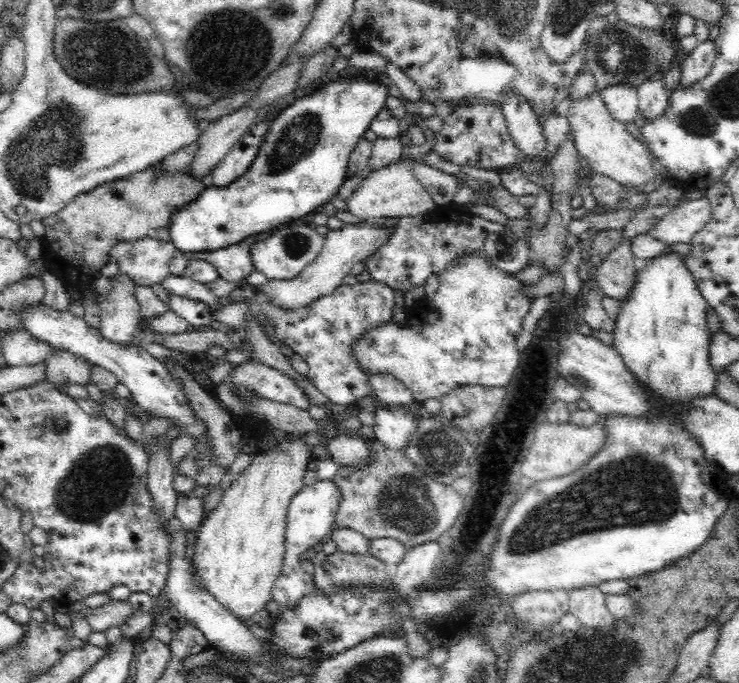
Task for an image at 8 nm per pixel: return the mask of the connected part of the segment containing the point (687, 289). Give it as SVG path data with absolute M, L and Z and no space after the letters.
M673 252L656 255L638 264L636 282L626 300L612 332L613 347L636 377L667 404L686 404L694 396L710 396L715 390L716 374L709 363L709 342L712 336L707 324L707 301L698 289L697 280L687 266L686 256Z

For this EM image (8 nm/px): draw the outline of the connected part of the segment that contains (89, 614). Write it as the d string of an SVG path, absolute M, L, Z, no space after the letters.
M112 599L110 602L93 609L86 605L82 606L81 613L86 618L86 622L90 624L92 632L106 632L112 626L121 625L134 610L128 600Z

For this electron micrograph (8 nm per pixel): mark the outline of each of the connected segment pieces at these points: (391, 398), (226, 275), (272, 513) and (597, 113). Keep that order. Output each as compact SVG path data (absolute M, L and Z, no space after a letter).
M376 373L371 376L373 394L371 397L383 405L412 406L416 403L413 393L392 373Z
M249 235L240 242L222 247L214 252L186 253L186 261L202 260L210 263L218 272L219 277L229 283L238 284L255 271L252 246L257 244L258 236Z
M287 436L283 441L278 441L277 445L273 450L259 450L253 454L250 465L240 473L240 478L230 486L230 488L224 490L221 501L209 512L208 518L204 520L200 530L196 537L196 544L194 544L194 552L191 556L191 565L195 570L195 576L199 580L199 583L207 590L208 593L214 597L214 600L218 602L222 608L225 608L228 613L233 614L236 618L252 618L254 614L262 612L264 615L263 608L266 606L266 602L270 602L272 598L272 590L274 582L281 573L281 564L283 562L283 556L285 551L284 537L285 537L285 518L287 517L287 506L290 499L304 486L303 478L307 471L307 465L311 456L311 447L313 442L307 440L307 438L296 438L295 436Z
M592 91L575 99L566 98L561 108L567 118L577 154L586 158L593 174L606 175L624 187L644 184L659 176L658 169L652 165L647 147L632 137L626 127L610 114L600 91Z

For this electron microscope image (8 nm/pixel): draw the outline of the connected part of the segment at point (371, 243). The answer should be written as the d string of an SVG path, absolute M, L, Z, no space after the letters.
M386 217L380 226L365 221L360 224L346 223L340 229L330 230L324 236L325 241L320 255L312 264L306 266L306 269L297 278L290 281L268 281L260 288L279 306L290 308L308 306L320 296L332 294L338 286L343 285L343 279L357 263L372 256L384 244L388 244L392 234L398 228L398 220L399 217Z

